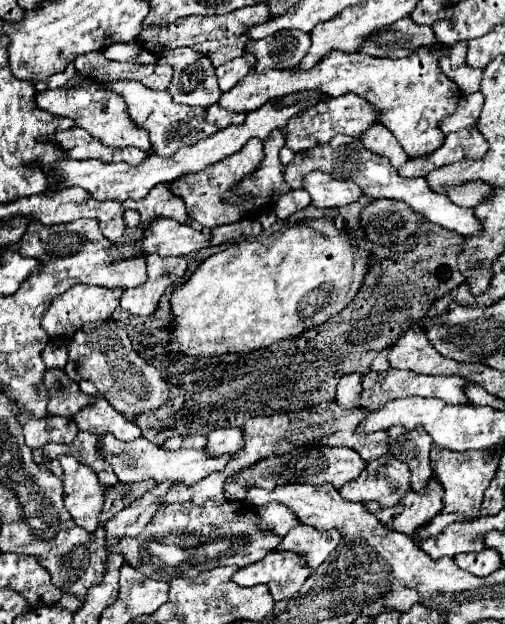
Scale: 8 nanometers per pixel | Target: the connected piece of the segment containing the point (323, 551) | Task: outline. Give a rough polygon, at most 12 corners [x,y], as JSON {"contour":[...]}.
{"contour":[[298,524],[278,550],[306,554],[314,572],[338,546],[337,530]]}

